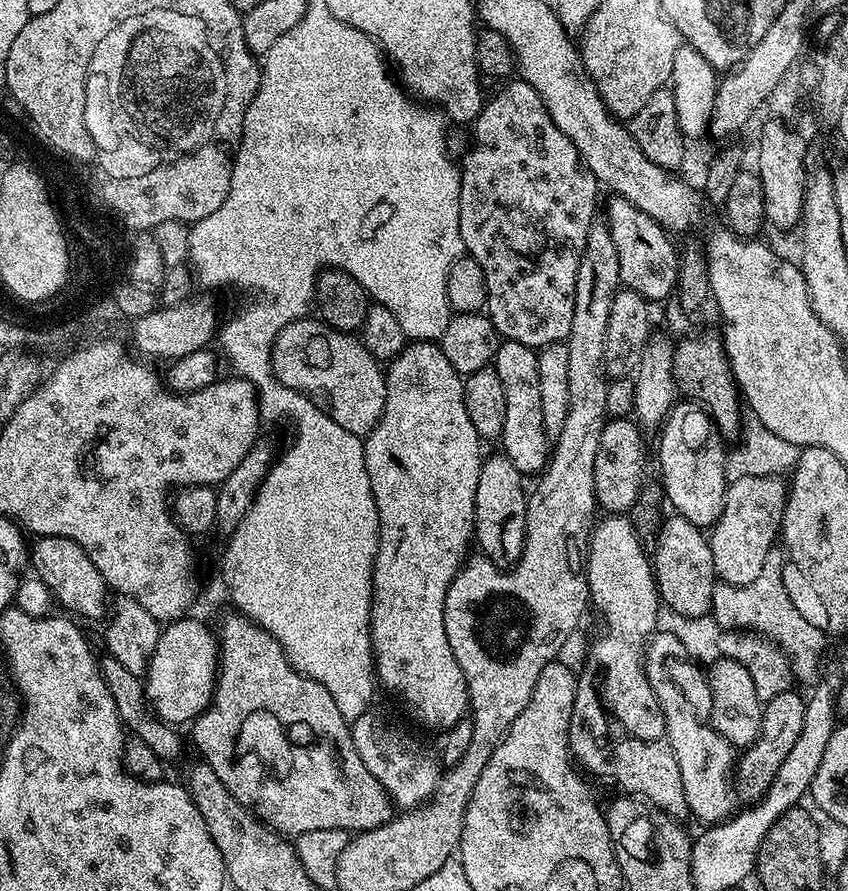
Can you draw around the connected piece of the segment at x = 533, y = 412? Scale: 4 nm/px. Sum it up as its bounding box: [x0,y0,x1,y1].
[494,339,550,474]

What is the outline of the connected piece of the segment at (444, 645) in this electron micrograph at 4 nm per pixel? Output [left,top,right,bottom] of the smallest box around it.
[363,342,482,730]

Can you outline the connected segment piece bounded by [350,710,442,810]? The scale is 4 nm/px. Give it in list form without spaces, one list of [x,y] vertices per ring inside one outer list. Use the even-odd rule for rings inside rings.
[[[369,710],[351,721],[354,750],[358,750],[358,758],[366,762],[366,770],[382,782],[397,809],[415,808],[431,797],[440,781],[441,769],[436,769],[436,760],[424,749],[424,744],[408,728],[403,728],[392,716],[384,712]]]

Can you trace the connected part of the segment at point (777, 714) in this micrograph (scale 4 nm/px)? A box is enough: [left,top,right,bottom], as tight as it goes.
[734,690,806,802]

